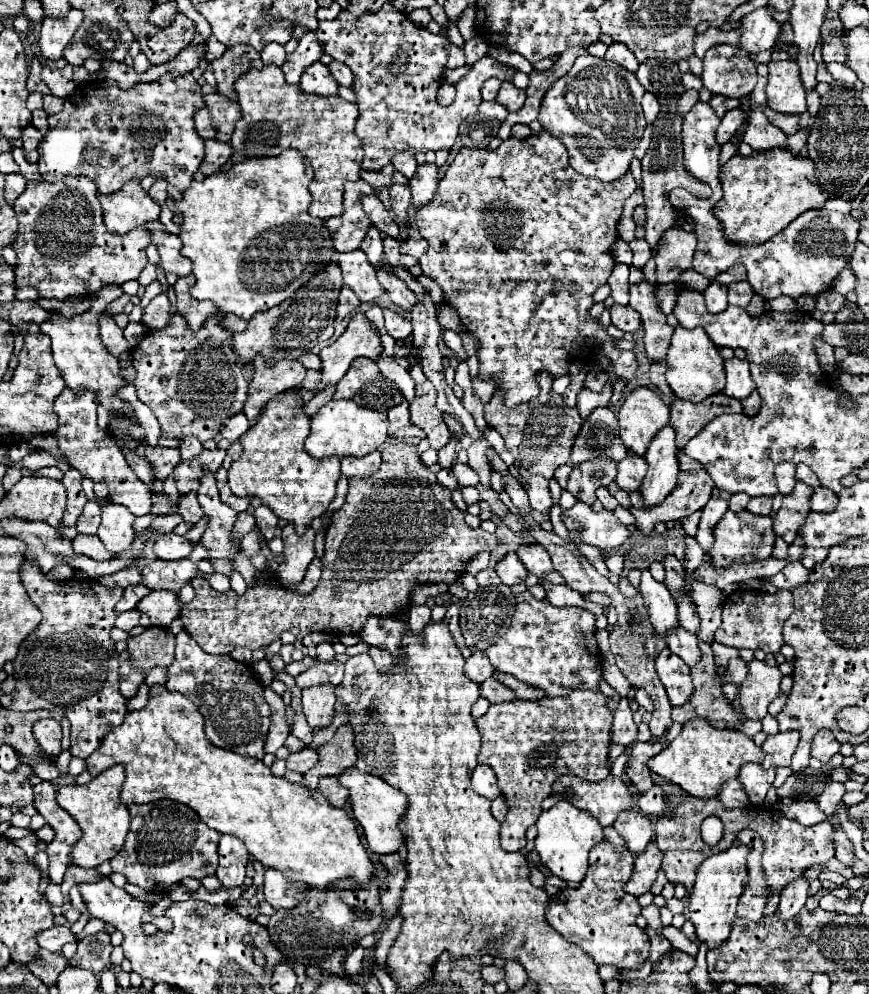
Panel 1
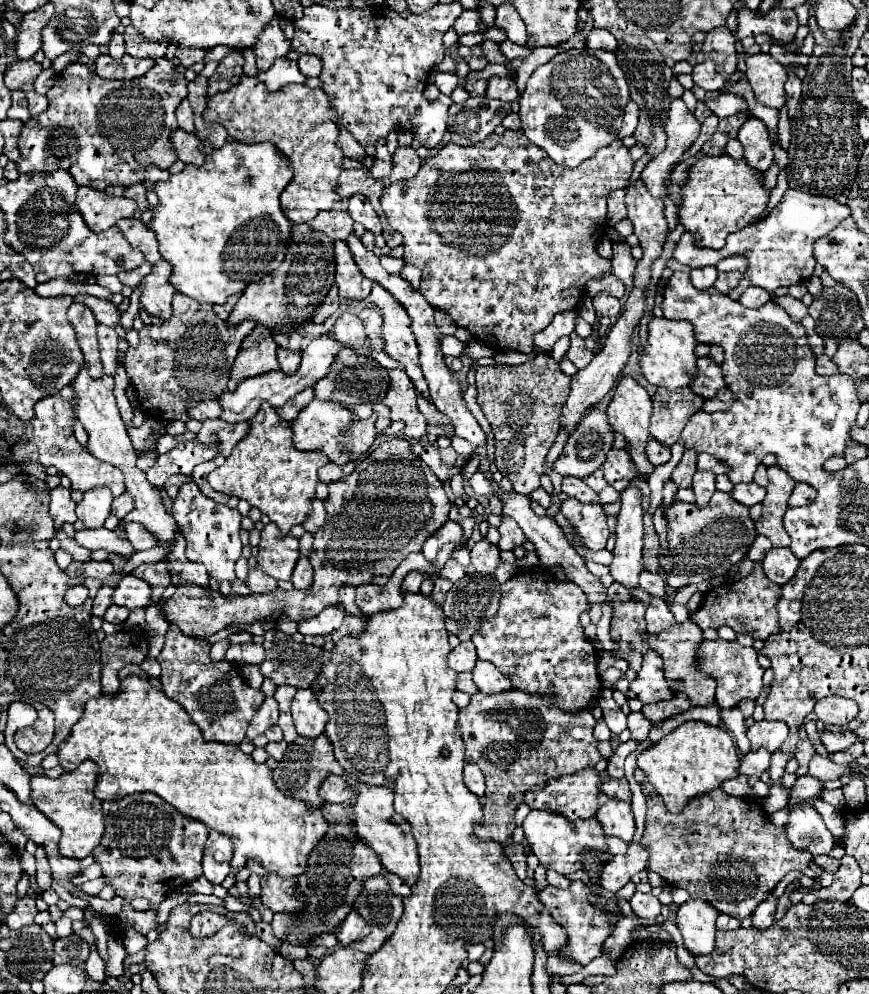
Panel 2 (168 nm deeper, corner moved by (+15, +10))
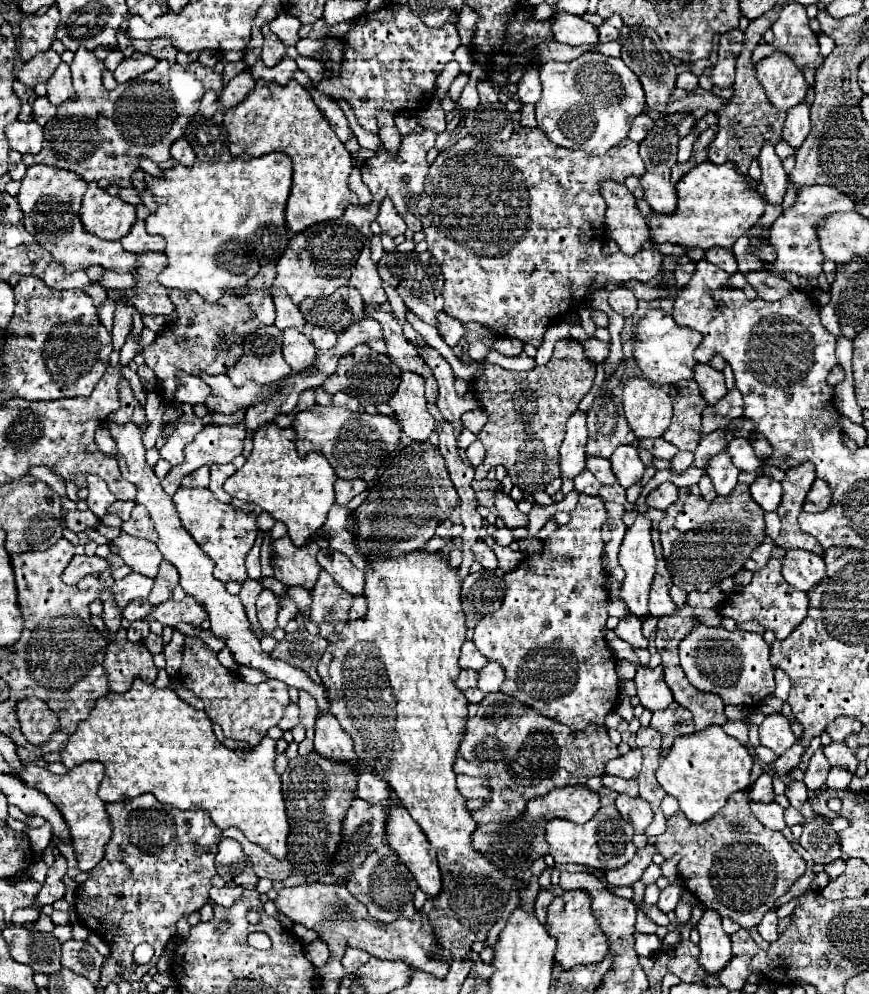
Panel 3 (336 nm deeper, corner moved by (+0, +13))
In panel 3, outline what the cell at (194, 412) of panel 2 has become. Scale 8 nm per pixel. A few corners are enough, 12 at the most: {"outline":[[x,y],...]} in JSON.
{"outline":[[179,373],[175,401],[203,405],[211,387],[201,377]]}

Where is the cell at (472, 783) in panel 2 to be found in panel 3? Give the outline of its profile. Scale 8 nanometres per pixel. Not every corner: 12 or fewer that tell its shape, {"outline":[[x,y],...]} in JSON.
{"outline":[[457,775],[463,797],[489,799],[485,777]]}

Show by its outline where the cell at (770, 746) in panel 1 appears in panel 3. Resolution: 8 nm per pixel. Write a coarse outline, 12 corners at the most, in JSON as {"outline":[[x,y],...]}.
{"outline":[[781,713],[759,725],[761,745],[781,755],[797,741]]}

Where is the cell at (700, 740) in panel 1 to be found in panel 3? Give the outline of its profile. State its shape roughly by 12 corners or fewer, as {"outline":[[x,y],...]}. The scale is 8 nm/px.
{"outline":[[719,725],[675,739],[657,781],[693,823],[747,789],[751,751]]}

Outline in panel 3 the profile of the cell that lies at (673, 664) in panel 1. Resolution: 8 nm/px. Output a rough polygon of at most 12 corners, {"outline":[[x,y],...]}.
{"outline":[[663,667],[637,669],[641,705],[657,711],[673,701]]}

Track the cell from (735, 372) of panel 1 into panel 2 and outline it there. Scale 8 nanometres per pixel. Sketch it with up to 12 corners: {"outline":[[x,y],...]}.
{"outline":[[698,358],[690,388],[704,400],[724,388],[720,366]]}

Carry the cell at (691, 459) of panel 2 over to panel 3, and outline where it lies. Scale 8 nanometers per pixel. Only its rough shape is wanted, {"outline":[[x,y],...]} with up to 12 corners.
{"outline":[[723,429],[703,437],[695,451],[695,467],[705,469],[733,435]]}

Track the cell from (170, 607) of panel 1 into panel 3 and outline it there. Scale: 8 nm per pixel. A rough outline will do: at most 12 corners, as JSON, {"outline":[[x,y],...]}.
{"outline":[[139,573],[115,581],[111,589],[119,609],[147,597],[153,579]]}

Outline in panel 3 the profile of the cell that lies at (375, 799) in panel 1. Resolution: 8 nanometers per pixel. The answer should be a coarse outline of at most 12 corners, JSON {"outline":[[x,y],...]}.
{"outline":[[401,801],[389,807],[387,843],[435,897],[435,849]]}

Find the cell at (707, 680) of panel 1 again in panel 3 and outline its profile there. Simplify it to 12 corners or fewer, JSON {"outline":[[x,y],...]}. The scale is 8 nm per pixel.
{"outline":[[673,701],[655,711],[651,725],[663,735],[665,753],[695,731],[689,709]]}

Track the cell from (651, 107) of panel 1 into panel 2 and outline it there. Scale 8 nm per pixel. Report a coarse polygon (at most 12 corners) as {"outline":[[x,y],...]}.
{"outline":[[636,104],[624,108],[618,138],[632,136],[638,124]]}

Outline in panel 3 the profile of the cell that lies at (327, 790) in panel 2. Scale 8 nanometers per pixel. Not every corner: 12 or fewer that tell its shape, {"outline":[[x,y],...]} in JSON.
{"outline":[[361,773],[355,797],[367,803],[389,799],[391,789],[373,773]]}

